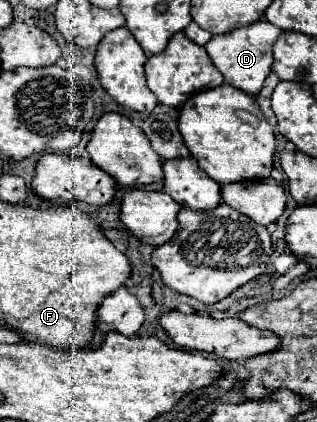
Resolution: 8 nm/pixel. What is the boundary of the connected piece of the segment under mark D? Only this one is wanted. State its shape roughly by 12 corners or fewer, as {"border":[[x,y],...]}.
{"border":[[267,20],[213,36],[225,82],[255,96],[281,34]]}

